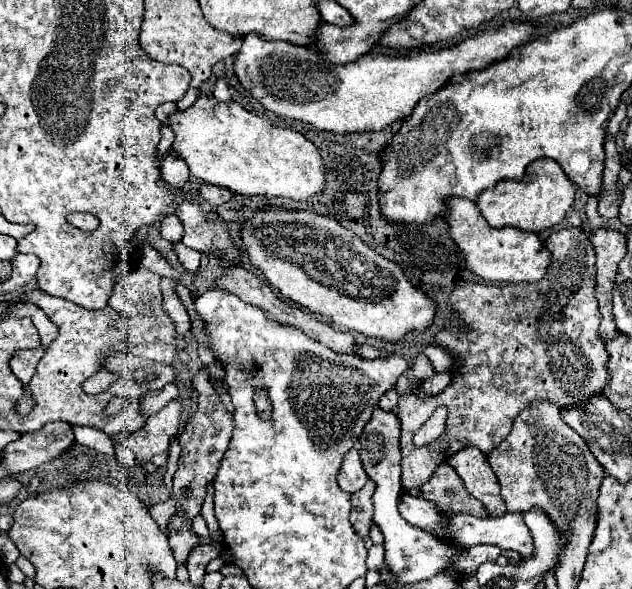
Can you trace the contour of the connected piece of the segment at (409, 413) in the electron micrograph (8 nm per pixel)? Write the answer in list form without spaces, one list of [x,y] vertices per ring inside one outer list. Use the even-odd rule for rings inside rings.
[[[570,228],[552,232],[544,240],[544,248],[550,250],[552,258],[546,270],[546,276],[536,284],[484,285],[474,282],[458,282],[450,294],[450,308],[460,314],[462,328],[452,330],[444,328],[436,332],[434,342],[452,354],[454,372],[452,382],[438,396],[428,400],[420,400],[414,394],[400,396],[398,402],[398,418],[400,418],[400,446],[402,446],[402,486],[404,490],[424,484],[438,464],[442,464],[442,456],[450,458],[464,446],[476,446],[484,454],[494,450],[494,444],[502,442],[510,432],[510,422],[534,400],[548,400],[560,408],[576,408],[578,404],[590,400],[596,394],[602,394],[602,388],[608,384],[610,374],[606,370],[608,352],[598,334],[600,312],[594,296],[596,286],[596,254],[590,246],[588,234],[582,228]],[[438,406],[448,410],[444,434],[416,448],[412,436],[416,430],[434,414]]]

